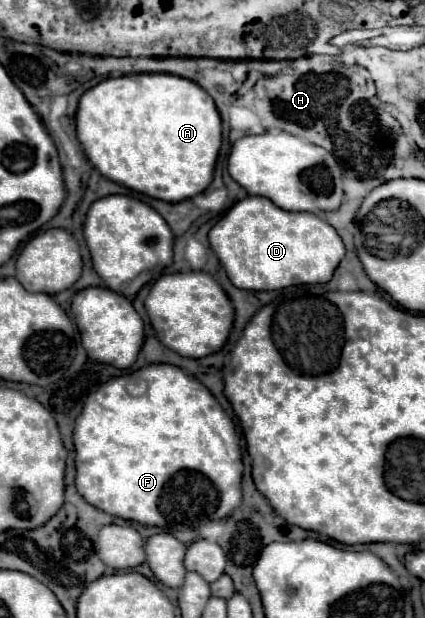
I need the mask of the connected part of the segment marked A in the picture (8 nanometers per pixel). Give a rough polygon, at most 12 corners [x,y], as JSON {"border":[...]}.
{"border":[[172,74],[82,94],[96,170],[164,202],[214,176],[220,114]]}

